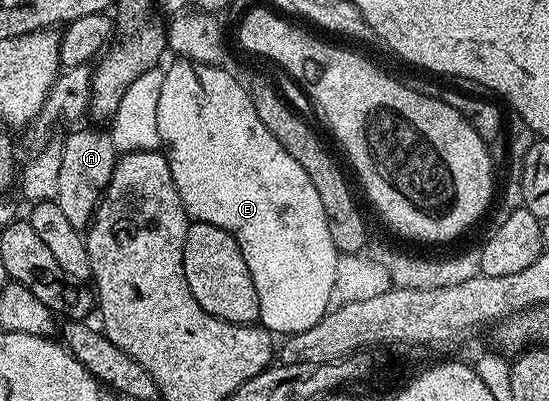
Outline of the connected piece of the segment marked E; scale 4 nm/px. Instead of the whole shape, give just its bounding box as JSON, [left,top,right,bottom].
[158,58,338,334]

